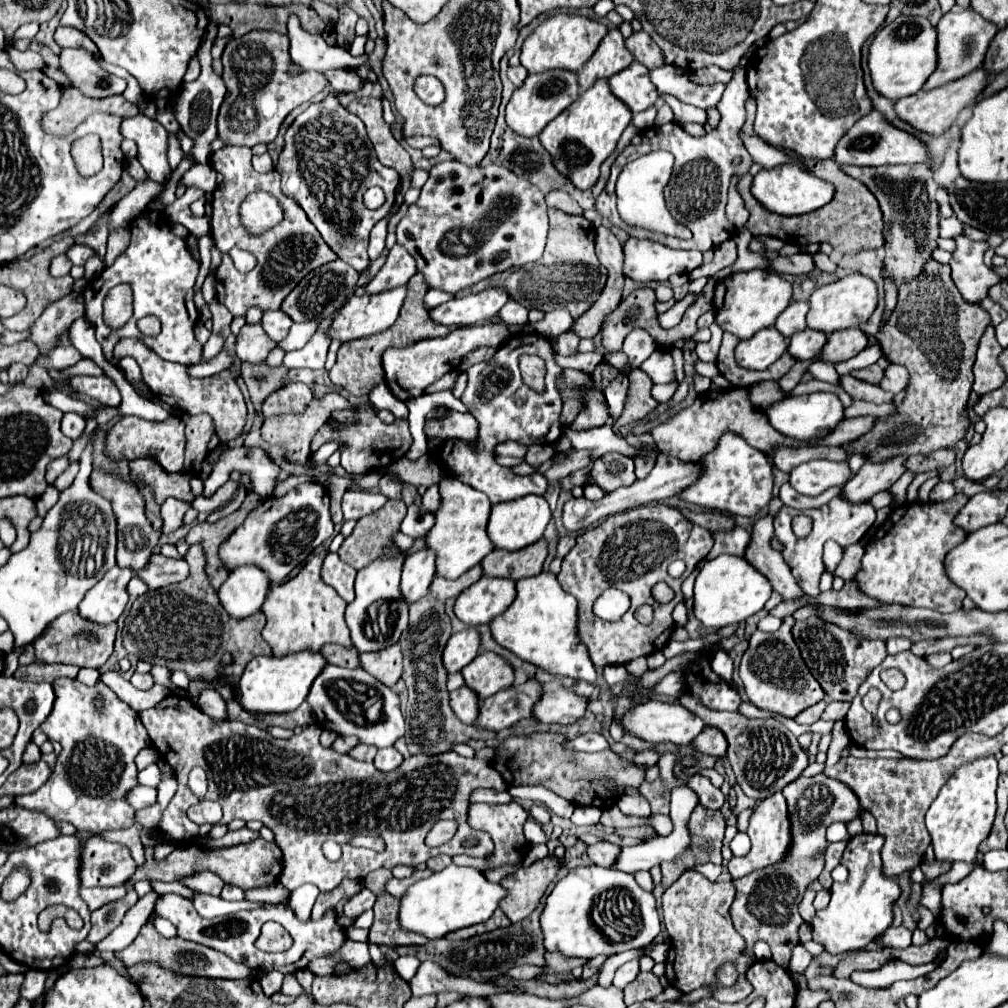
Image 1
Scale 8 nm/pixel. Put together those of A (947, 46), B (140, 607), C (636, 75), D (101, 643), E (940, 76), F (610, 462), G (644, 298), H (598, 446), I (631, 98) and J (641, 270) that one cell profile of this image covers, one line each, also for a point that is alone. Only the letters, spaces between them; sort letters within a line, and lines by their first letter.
A E
B
C I
D
F
G
H
J

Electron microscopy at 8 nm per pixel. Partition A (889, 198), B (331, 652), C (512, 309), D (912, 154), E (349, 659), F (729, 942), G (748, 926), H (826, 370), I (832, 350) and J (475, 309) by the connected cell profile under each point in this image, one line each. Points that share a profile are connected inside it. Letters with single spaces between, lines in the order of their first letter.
A
B E
C
D
F
G
H
I
J

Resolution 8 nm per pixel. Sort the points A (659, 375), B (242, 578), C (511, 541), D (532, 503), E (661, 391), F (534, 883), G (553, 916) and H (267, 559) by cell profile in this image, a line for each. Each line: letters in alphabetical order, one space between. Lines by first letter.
A
B
C D
E
F
G
H

